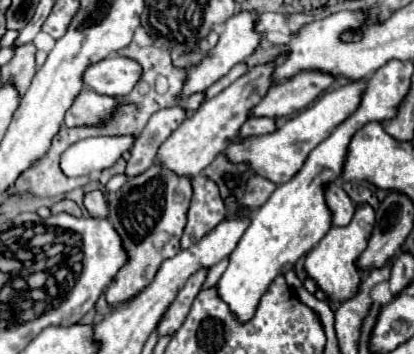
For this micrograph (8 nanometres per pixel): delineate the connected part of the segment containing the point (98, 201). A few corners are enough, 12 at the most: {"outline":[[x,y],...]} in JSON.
{"outline":[[99,190],[85,196],[91,216],[107,218],[107,202]]}

